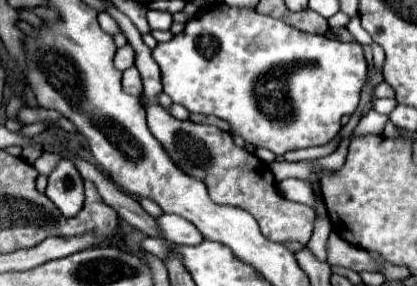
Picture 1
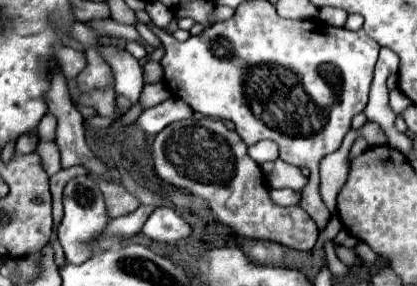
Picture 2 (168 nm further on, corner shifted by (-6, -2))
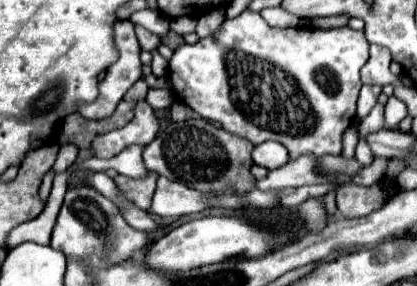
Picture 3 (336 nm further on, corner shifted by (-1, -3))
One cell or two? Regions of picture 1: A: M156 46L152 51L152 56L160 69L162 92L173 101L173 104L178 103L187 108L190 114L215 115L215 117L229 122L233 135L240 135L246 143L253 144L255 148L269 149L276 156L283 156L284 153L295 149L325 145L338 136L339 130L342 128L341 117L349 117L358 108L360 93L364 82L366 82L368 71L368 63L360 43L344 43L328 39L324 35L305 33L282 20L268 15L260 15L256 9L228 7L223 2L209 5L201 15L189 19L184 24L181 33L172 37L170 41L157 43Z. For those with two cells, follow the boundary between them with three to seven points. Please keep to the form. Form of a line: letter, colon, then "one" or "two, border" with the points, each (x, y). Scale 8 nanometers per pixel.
A: one

